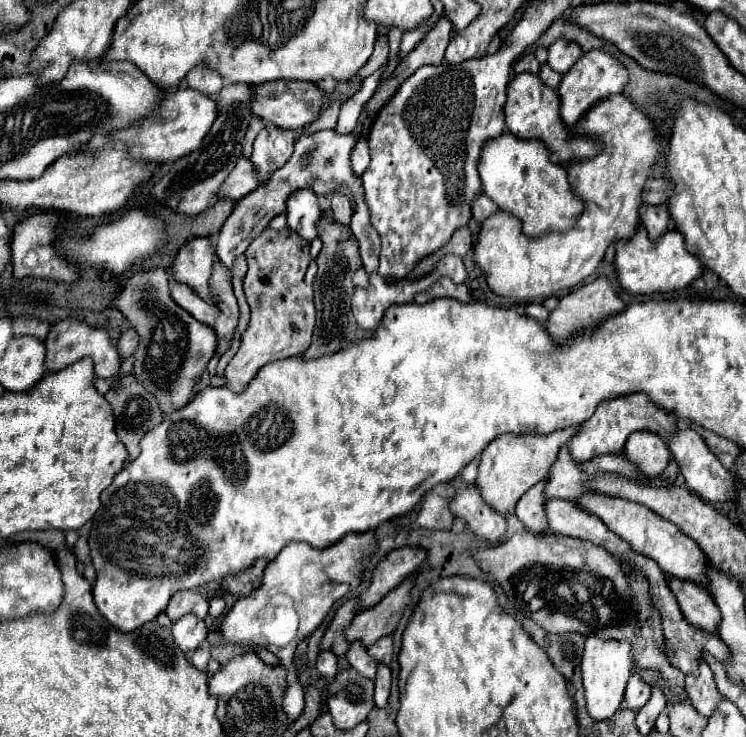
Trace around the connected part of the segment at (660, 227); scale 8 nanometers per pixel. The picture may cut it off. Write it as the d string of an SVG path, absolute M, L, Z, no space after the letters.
M648 204L640 206L640 222L648 230L650 238L658 238L668 230L670 214L664 208L666 206L648 206Z

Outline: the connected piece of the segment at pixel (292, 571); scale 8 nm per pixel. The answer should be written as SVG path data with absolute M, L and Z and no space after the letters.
M374 530L364 534L346 534L342 540L324 550L316 550L304 542L290 542L280 550L276 560L266 566L264 580L258 590L246 598L240 598L224 618L220 628L224 642L234 642L240 646L266 646L286 668L288 688L282 704L290 720L296 720L304 710L304 688L294 664L296 646L322 624L334 602L360 586L364 562L376 552L376 548L378 538Z

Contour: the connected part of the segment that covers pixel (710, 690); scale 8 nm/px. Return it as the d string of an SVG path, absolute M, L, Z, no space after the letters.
M702 660L700 662L700 672L698 676L686 676L686 690L688 690L688 698L692 702L692 706L702 714L702 716L710 716L716 710L716 704L722 702L722 694L718 692L714 678L712 678L712 670L710 666Z

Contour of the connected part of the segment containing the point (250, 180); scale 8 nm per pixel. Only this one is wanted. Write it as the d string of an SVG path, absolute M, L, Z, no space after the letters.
M238 158L234 170L228 174L224 184L218 190L218 198L228 198L232 202L238 202L246 194L258 188L256 172L252 168L252 162L248 158Z

